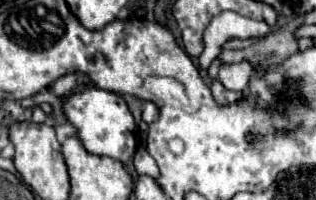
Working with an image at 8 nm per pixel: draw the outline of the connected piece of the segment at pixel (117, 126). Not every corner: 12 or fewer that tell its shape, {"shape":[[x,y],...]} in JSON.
{"shape":[[83,84],[63,110],[87,152],[123,164],[137,124],[121,96]]}

